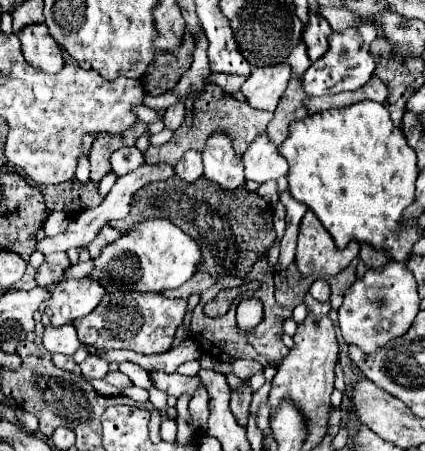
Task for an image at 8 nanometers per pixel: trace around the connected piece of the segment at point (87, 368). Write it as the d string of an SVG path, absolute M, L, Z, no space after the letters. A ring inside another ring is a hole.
M88 356L82 364L82 376L86 380L92 380L92 378L104 378L108 374L108 362L98 358L98 356Z

